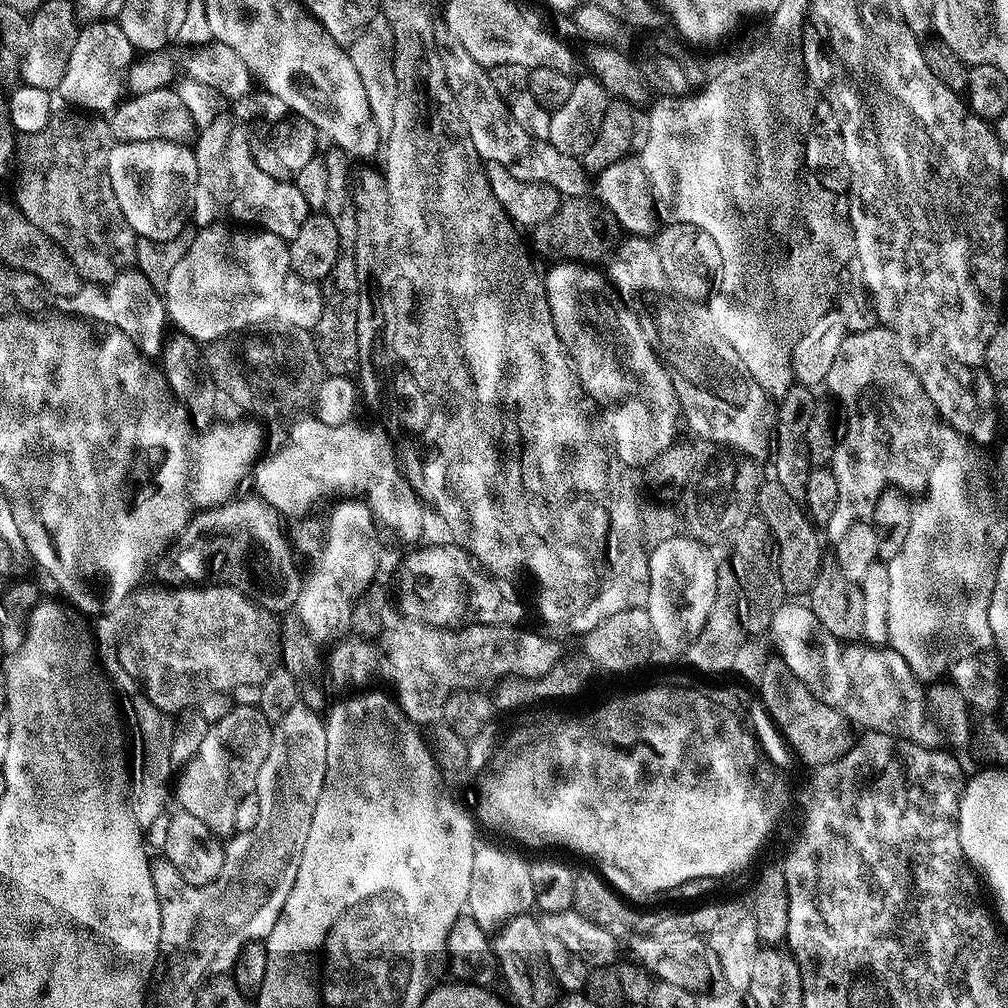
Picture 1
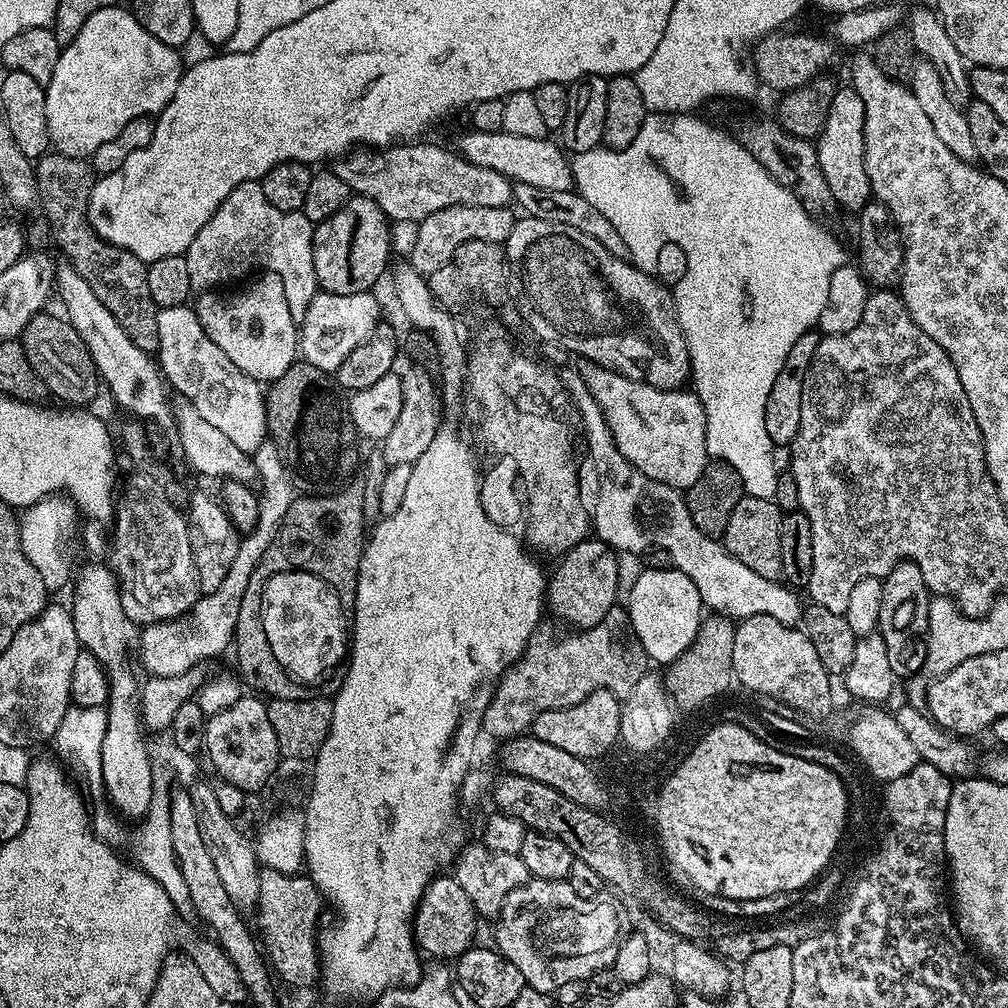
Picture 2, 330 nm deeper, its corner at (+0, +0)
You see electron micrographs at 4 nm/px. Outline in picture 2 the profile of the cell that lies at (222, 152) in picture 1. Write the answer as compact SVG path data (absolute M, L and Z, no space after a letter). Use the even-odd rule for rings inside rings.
M244 180L242 186L230 190L218 210L214 210L210 222L194 234L194 242L190 242L184 253L193 289L203 294L219 289L219 284L228 284L231 280L243 281L257 270L277 272L282 278L282 286L286 286L290 314L300 322L318 293L312 249L313 227L301 211L283 212L270 203L263 183Z

